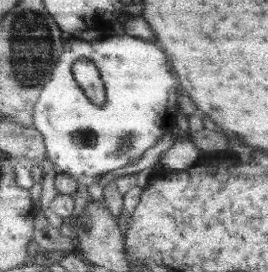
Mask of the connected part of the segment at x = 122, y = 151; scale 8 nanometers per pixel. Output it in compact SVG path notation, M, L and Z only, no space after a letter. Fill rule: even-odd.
M125 33L98 42L67 40L60 64L38 100L35 127L45 136L51 162L80 184L94 186L110 170L142 160L170 130L178 129L178 88L180 82L172 72L168 54L144 38ZM84 56L92 58L102 72L108 86L106 106L96 106L74 76L74 65Z

